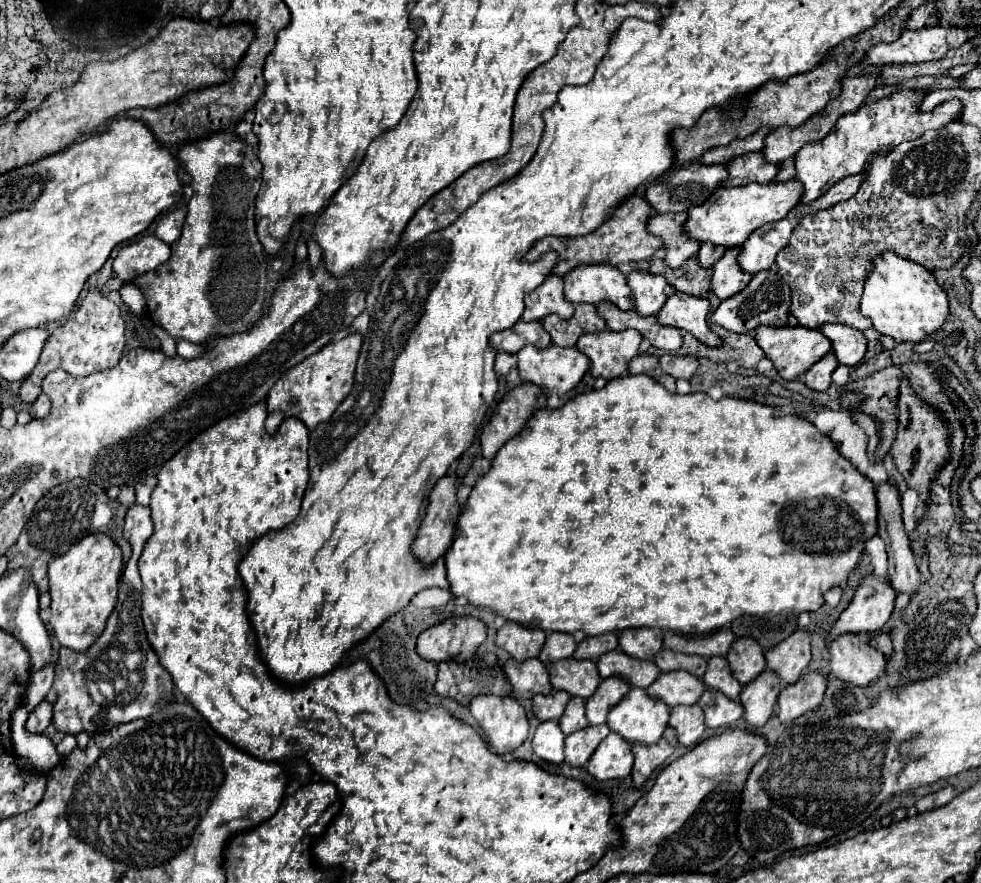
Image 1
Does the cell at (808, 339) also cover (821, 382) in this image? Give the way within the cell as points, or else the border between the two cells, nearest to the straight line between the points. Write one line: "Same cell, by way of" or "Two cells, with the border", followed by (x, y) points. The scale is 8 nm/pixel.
Two cells, with the border (802, 378), (820, 358), (824, 358), (831, 351)

